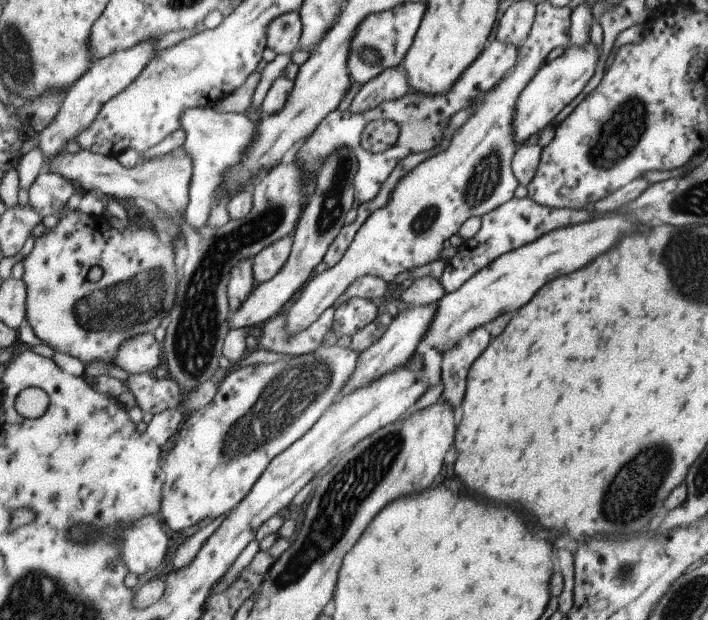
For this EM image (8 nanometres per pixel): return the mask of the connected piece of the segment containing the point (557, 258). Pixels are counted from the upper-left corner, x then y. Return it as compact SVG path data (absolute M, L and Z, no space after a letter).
M612 213L589 222L563 226L541 236L531 244L500 256L463 284L459 290L447 293L445 298L439 300L437 303L439 308L433 318L433 324L427 330L416 352L427 356L429 352L437 350L443 358L449 346L453 346L457 340L461 340L475 328L487 326L499 316L523 308L547 282L555 280L557 276L565 276L575 270L581 270L587 266L587 262L593 262L595 256L611 250L623 234L633 230L631 224L633 220Z

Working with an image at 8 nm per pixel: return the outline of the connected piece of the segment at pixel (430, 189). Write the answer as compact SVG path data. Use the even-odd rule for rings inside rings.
M548 2L537 4L533 29L520 48L521 56L515 68L473 105L473 118L459 128L442 152L425 160L399 182L391 194L391 202L366 220L343 260L313 276L289 304L285 310L289 314L287 330L293 336L315 324L323 312L363 276L379 276L393 284L395 276L401 272L442 260L443 242L456 241L461 226L471 216L482 218L516 197L520 184L512 164L518 154L515 123L519 101L527 86L546 66L549 52L571 45L573 12L568 6L561 8Z

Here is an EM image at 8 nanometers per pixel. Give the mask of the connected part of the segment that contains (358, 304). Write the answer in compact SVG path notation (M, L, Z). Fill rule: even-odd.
M354 298L339 307L335 313L333 331L338 337L353 336L369 326L379 316L379 308L369 299Z

